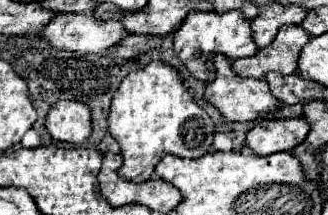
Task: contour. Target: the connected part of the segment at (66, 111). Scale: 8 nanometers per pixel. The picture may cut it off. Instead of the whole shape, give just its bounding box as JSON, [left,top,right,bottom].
[46,100,92,144]

